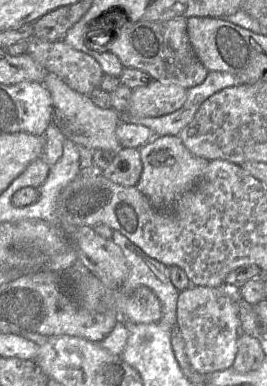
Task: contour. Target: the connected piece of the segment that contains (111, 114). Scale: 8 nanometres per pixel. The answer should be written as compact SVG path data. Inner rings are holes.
M47 72L42 84L50 92L55 123L65 136L74 142L77 147L85 147L91 150L101 149L110 153L117 153L121 146L117 135L116 127L120 123L119 113L114 109L102 109L96 106L88 95L84 95L72 90L57 75Z

